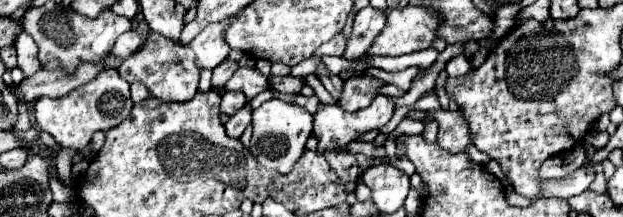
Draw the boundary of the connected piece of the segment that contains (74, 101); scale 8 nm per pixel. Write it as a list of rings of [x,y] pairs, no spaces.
[[[102,70],[92,82],[72,90],[64,98],[38,98],[34,104],[36,124],[40,130],[52,134],[62,148],[82,150],[92,140],[94,132],[110,130],[128,118],[134,102],[130,98],[130,84],[120,78],[118,70]]]

